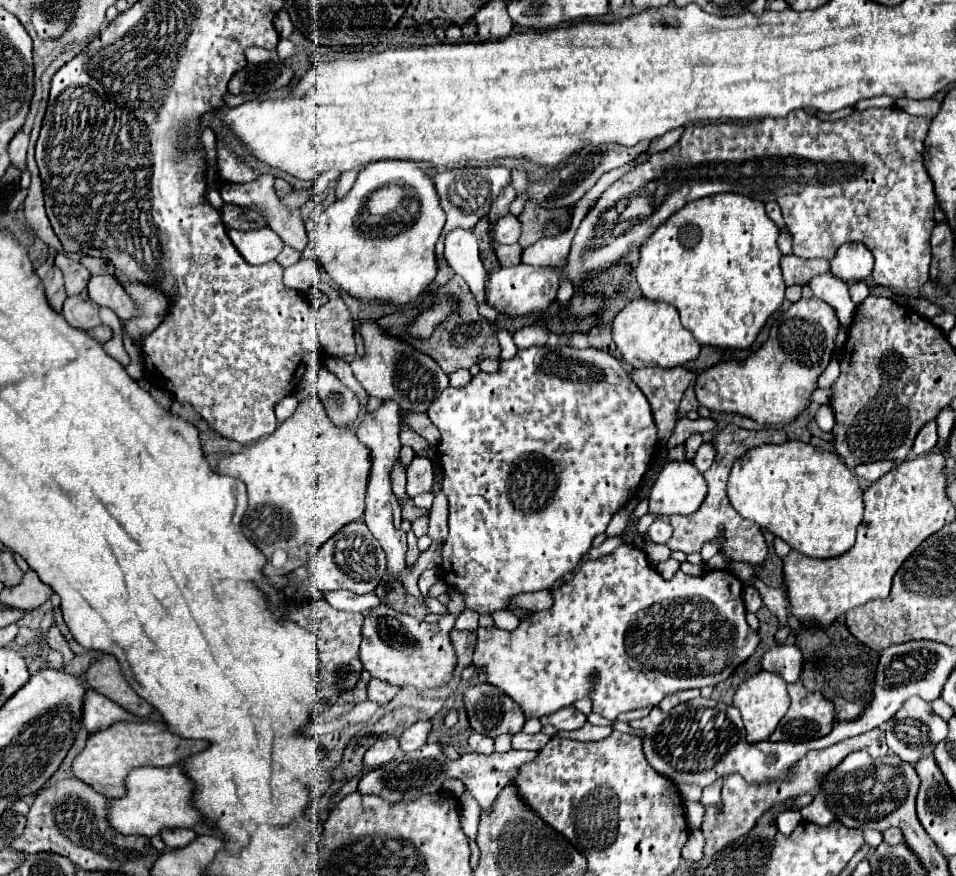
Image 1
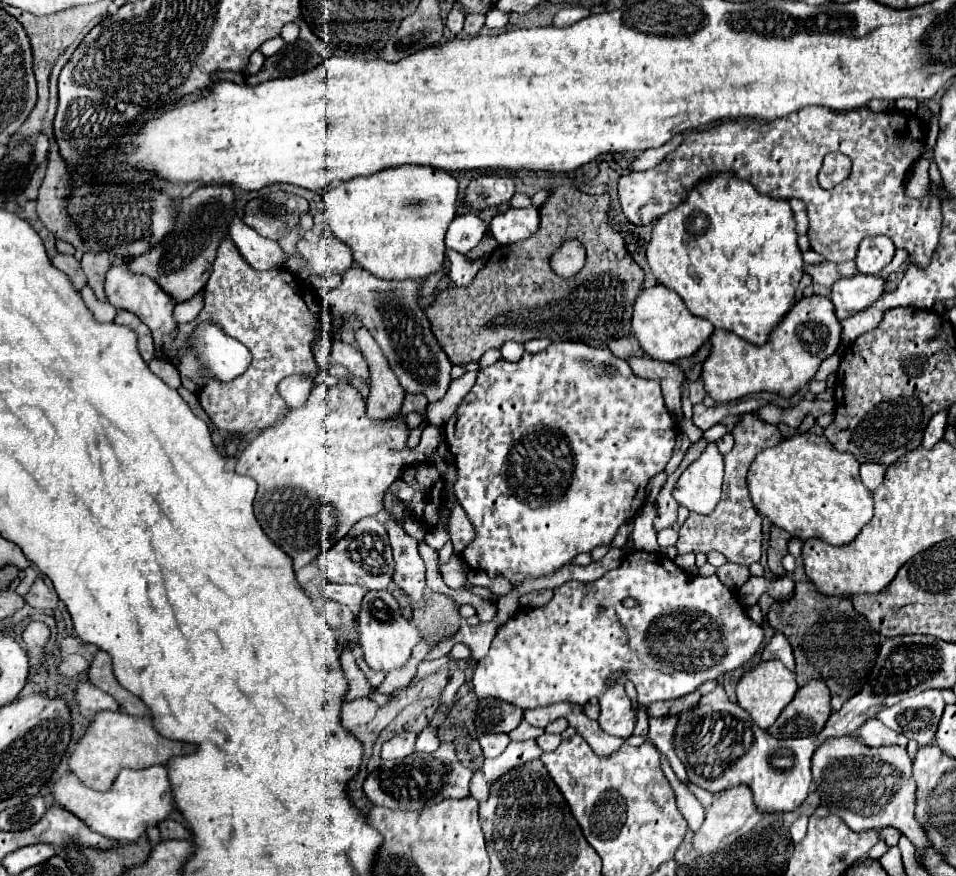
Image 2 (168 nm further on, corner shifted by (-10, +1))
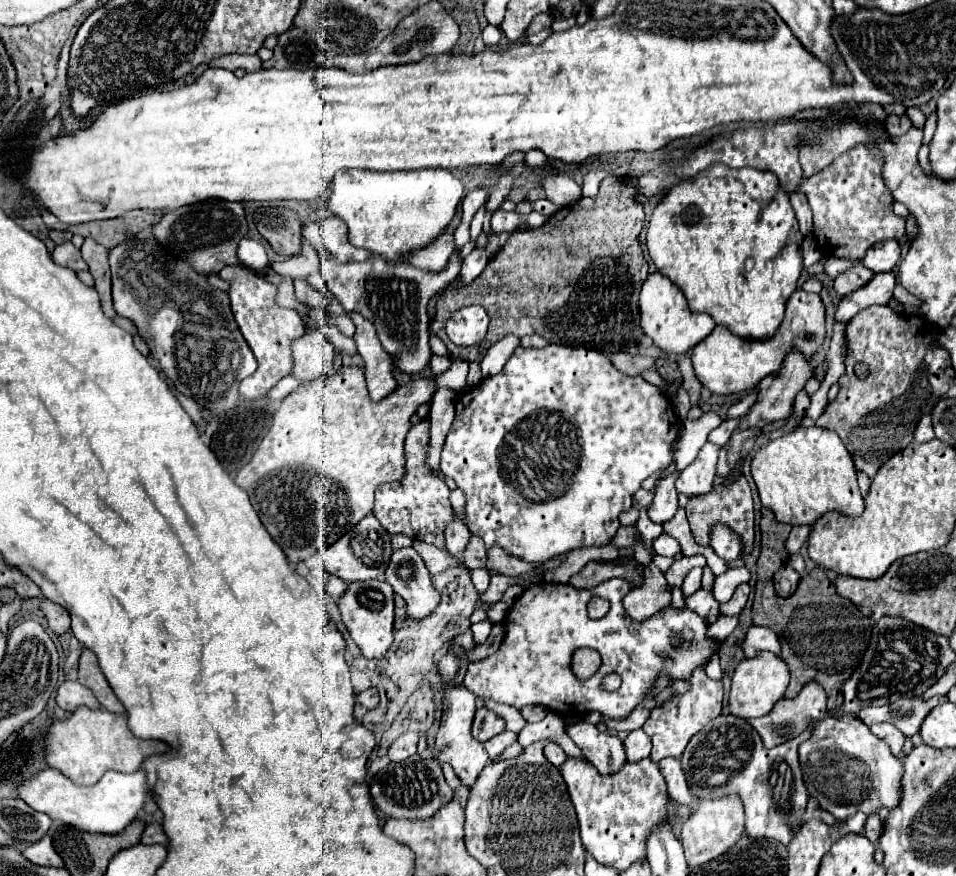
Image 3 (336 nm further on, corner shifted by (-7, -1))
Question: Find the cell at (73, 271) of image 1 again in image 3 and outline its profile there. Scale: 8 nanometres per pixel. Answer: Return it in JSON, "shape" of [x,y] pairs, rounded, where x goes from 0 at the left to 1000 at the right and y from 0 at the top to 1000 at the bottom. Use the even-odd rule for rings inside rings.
{"shape":[[[91,272],[89,279],[85,281],[85,288],[87,288],[89,299],[93,301],[93,311],[99,317],[99,331],[106,338],[108,356],[114,363],[120,363],[122,358],[120,358],[118,345],[116,345],[116,311],[114,311],[114,299],[112,299],[114,285],[110,281],[106,281],[104,276],[99,276],[97,272]]]}

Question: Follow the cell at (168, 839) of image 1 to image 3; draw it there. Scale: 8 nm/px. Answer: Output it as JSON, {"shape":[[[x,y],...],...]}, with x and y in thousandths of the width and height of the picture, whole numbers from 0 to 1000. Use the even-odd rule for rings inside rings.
{"shape":[[[158,938],[158,941],[152,943],[152,947],[150,947],[150,952],[147,952],[147,961],[150,961],[150,963],[171,963],[171,966],[175,966],[177,959],[175,959],[168,941]]]}

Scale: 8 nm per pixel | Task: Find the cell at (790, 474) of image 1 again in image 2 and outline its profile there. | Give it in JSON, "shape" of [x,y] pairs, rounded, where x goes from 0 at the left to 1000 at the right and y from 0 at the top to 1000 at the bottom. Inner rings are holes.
{"shape":[[[843,493],[822,500],[814,509],[797,514],[785,530],[780,553],[789,580],[799,587],[808,598],[822,605],[828,614],[835,614],[839,619],[847,614],[858,614],[868,623],[883,623],[889,621],[914,589],[912,562],[902,553],[897,532],[900,530],[891,518],[881,518],[872,514],[868,505],[864,505],[864,498]]]}

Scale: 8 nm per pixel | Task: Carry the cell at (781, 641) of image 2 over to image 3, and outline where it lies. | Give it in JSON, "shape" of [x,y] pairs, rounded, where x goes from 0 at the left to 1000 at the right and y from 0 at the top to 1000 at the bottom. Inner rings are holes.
{"shape":[[[788,712],[788,715],[783,715],[779,731],[775,733],[775,742],[779,744],[781,751],[786,751],[798,742],[815,747],[815,728],[806,717],[798,717],[798,715]]]}

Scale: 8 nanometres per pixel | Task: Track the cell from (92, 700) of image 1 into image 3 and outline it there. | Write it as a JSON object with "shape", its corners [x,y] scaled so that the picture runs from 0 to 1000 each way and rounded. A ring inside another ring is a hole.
{"shape":[[[66,779],[60,788],[60,804],[68,813],[76,813],[81,806],[91,806],[91,808],[106,808],[106,804],[99,799],[97,790],[83,779]]]}

